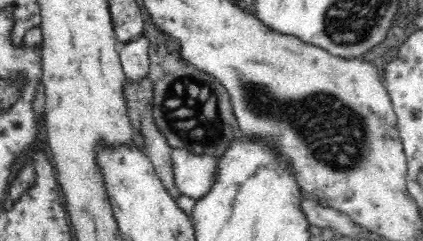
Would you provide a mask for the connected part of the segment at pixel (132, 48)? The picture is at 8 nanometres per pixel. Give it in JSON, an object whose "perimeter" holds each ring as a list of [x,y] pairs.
{"perimeter":[[[143,36],[125,43],[119,43],[117,52],[126,83],[136,85],[147,79],[150,71],[149,43]]]}

